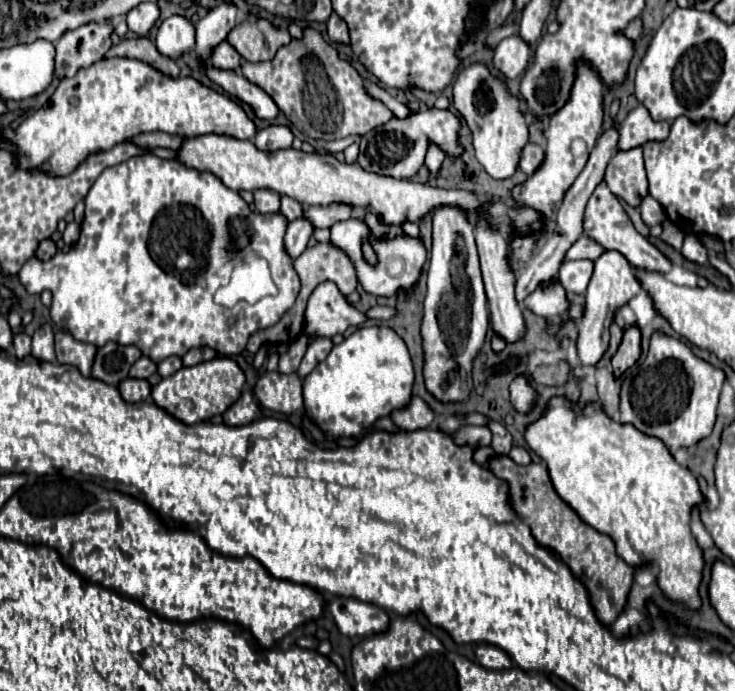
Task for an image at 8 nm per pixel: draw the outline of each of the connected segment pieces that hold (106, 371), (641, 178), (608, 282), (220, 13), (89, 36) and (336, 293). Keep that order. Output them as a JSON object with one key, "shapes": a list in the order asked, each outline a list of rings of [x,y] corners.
{"shapes":[[[[108,342],[96,350],[96,358],[92,364],[92,378],[102,380],[110,386],[118,386],[124,378],[128,378],[130,366],[142,356],[136,346],[122,346],[116,342]]],[[[632,148],[632,152],[616,152],[608,162],[604,180],[618,198],[638,208],[640,200],[648,194],[642,148]]],[[[606,250],[604,256],[600,256],[594,262],[594,274],[590,278],[588,290],[586,290],[586,300],[584,300],[584,316],[580,320],[580,334],[578,334],[578,356],[582,360],[582,364],[592,366],[596,364],[602,354],[608,348],[608,326],[614,318],[614,310],[622,304],[626,304],[632,296],[636,296],[642,290],[640,280],[636,278],[634,266],[628,264],[628,260],[624,260],[624,256],[620,256],[620,252],[616,250]]],[[[220,4],[220,8],[212,8],[212,12],[206,12],[198,24],[196,24],[196,54],[206,60],[210,56],[210,50],[226,40],[226,34],[236,26],[236,14],[238,6],[232,4]]],[[[104,20],[100,24],[84,24],[72,32],[66,32],[56,46],[56,72],[54,78],[62,80],[74,76],[80,68],[88,68],[102,60],[112,46],[114,24]]],[[[326,280],[324,284],[318,284],[308,298],[304,314],[304,334],[308,334],[310,338],[332,338],[336,334],[344,334],[350,326],[360,326],[364,320],[364,314],[350,306],[336,284]]]]}

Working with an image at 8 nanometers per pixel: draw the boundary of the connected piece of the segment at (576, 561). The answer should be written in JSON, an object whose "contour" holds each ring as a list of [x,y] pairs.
{"contour":[[[496,456],[490,460],[490,470],[510,484],[510,498],[514,510],[522,516],[524,522],[530,524],[534,538],[554,552],[570,566],[570,570],[586,584],[596,616],[604,626],[610,626],[618,614],[622,612],[630,586],[634,582],[638,566],[628,566],[618,554],[614,540],[606,534],[596,532],[588,526],[554,490],[550,476],[546,476],[544,464],[528,464],[518,466],[510,456]]]}

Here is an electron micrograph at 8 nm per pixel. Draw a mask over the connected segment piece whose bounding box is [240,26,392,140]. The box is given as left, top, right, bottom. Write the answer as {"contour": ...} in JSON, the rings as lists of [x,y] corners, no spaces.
{"contour":[[[310,26],[302,30],[302,38],[292,38],[290,44],[282,46],[276,56],[264,64],[248,64],[248,60],[242,58],[240,70],[252,84],[268,92],[284,116],[306,136],[336,140],[348,134],[370,132],[392,118],[386,104],[368,94],[364,78],[356,68],[342,60],[336,48]]]}

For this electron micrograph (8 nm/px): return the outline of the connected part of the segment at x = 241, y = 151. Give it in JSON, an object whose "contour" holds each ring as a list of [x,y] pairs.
{"contour":[[[204,134],[182,138],[184,144],[176,152],[176,160],[188,168],[210,172],[220,178],[230,190],[258,190],[270,188],[278,194],[290,196],[304,206],[326,206],[330,202],[346,202],[354,208],[372,206],[384,220],[384,224],[398,226],[404,220],[420,220],[426,212],[432,212],[440,204],[458,204],[468,210],[470,218],[476,220],[478,206],[490,196],[476,196],[462,190],[440,190],[428,184],[414,184],[408,180],[394,180],[362,170],[358,164],[342,164],[332,154],[304,154],[302,150],[280,150],[262,152],[250,140],[240,140],[224,134]]]}

